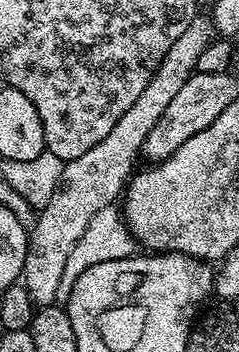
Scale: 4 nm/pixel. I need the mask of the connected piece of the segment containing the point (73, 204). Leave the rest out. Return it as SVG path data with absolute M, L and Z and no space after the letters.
M209 17L193 18L188 28L184 28L184 32L172 43L172 48L164 52L164 60L160 60L152 80L148 80L148 88L144 88L136 104L132 104L132 108L128 108L128 112L124 112L124 116L116 120L112 132L108 132L108 136L104 136L100 144L92 144L92 148L88 148L84 156L76 156L71 162L63 165L56 192L52 192L48 204L44 204L37 211L38 219L35 220L34 226L32 222L28 252L24 256L20 282L32 296L35 307L53 306L59 301L58 292L63 289L62 277L72 248L83 236L96 212L115 205L123 197L126 184L139 165L137 162L140 162L142 145L148 132L156 128L156 120L164 116L168 103L195 74L196 71L190 67L190 62L198 62L211 41L212 23Z

